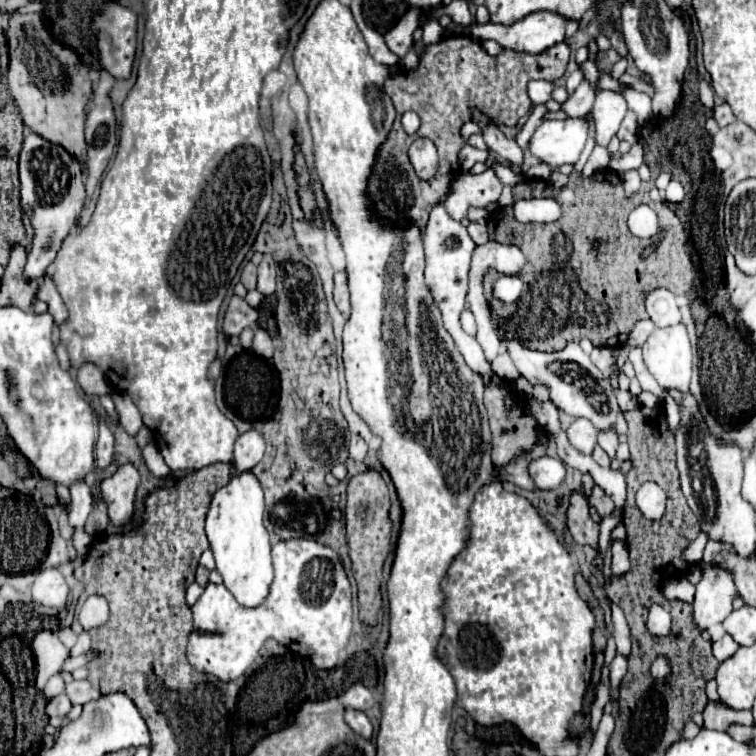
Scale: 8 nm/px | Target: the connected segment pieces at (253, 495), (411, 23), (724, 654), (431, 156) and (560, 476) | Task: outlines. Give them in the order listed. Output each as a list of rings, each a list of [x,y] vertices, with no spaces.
[[[238,473],[226,487],[214,493],[210,511],[206,515],[206,535],[214,551],[216,571],[222,575],[224,587],[236,597],[242,607],[258,607],[270,593],[274,579],[270,559],[270,539],[262,523],[264,493],[258,479],[250,473]]]
[[[410,9],[386,35],[384,35],[384,41],[388,45],[388,49],[398,55],[398,57],[404,57],[410,49],[412,49],[412,33],[416,31],[418,27],[418,17],[420,17],[422,9]]]
[[[724,635],[722,639],[714,641],[714,645],[712,645],[714,657],[716,657],[718,661],[726,661],[730,655],[734,655],[734,651],[738,651],[738,647],[740,647],[740,645],[738,645],[730,635]]]
[[[414,139],[414,143],[410,145],[408,149],[408,155],[410,155],[410,161],[416,169],[416,175],[424,181],[430,181],[436,171],[438,171],[438,153],[436,153],[436,147],[430,139]]]
[[[544,455],[530,465],[530,475],[540,489],[556,489],[566,477],[566,467],[560,459]]]

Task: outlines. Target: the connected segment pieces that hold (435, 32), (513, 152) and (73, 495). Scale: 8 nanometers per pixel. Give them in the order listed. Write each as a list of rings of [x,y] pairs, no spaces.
[[[428,21],[428,23],[424,25],[422,41],[424,41],[426,45],[430,45],[430,43],[438,43],[442,37],[444,37],[444,29],[442,29],[442,25],[440,25],[438,21]]]
[[[474,111],[474,121],[482,127],[484,141],[486,141],[486,145],[492,153],[496,153],[498,157],[510,161],[514,167],[520,167],[524,163],[522,149],[512,139],[508,139],[496,125],[492,125],[486,115],[482,115],[480,111]]]
[[[78,479],[78,483],[70,485],[70,511],[68,511],[68,521],[74,529],[74,535],[84,533],[84,521],[90,511],[92,511],[92,493],[84,483],[84,479]]]

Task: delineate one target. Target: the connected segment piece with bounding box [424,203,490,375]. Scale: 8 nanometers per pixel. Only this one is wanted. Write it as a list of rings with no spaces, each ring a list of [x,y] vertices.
[[[436,205],[430,213],[430,219],[428,219],[428,225],[426,225],[426,231],[424,231],[424,253],[426,253],[426,269],[424,269],[424,281],[426,281],[426,287],[430,289],[432,297],[434,297],[434,303],[438,305],[440,313],[442,313],[442,321],[444,321],[444,327],[446,331],[452,335],[458,351],[462,353],[466,365],[474,371],[474,373],[488,373],[490,371],[490,365],[488,361],[484,359],[484,353],[478,345],[478,341],[470,335],[466,335],[462,329],[460,329],[460,323],[458,323],[458,317],[460,317],[460,311],[464,309],[464,299],[466,299],[466,293],[468,293],[468,271],[470,271],[470,259],[474,255],[474,247],[476,243],[470,239],[466,227],[458,221],[454,221],[444,205]]]

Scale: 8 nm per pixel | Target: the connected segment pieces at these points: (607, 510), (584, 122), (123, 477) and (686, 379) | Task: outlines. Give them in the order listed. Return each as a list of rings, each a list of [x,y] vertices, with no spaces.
[[[594,485],[594,489],[592,489],[592,503],[594,503],[594,507],[598,509],[598,513],[600,513],[602,517],[612,515],[612,511],[614,511],[612,499],[610,499],[598,485]]]
[[[552,119],[544,121],[530,139],[530,151],[550,165],[574,165],[588,139],[588,119]]]
[[[126,463],[118,471],[102,481],[102,499],[108,507],[108,517],[114,527],[124,527],[134,517],[134,499],[140,475],[134,465]]]
[[[682,323],[654,329],[642,345],[642,355],[648,371],[666,391],[688,391],[692,375],[692,347]]]

